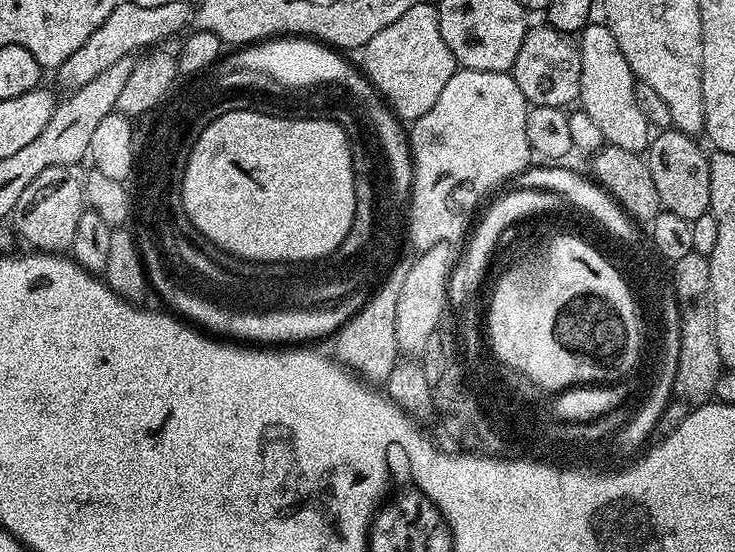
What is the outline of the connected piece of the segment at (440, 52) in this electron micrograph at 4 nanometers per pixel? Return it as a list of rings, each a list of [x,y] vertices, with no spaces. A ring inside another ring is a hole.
[[[426,2],[422,6],[414,6],[386,26],[386,30],[378,30],[374,38],[364,45],[364,66],[362,72],[377,93],[386,101],[389,108],[401,121],[415,122],[442,98],[442,89],[446,82],[458,70],[454,54],[450,54],[450,46],[442,39],[440,14],[437,5]]]

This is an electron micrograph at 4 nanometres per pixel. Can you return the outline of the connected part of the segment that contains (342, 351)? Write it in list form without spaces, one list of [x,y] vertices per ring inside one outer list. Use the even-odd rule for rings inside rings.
[[[396,282],[381,283],[361,308],[353,313],[345,321],[343,327],[335,333],[335,359],[349,369],[354,370],[355,375],[365,381],[387,381],[388,375],[392,373],[394,366],[398,362],[395,326],[396,315],[398,314],[399,288],[399,283]]]

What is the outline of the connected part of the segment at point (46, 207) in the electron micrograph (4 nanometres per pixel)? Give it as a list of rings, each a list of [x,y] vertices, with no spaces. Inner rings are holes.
[[[51,167],[38,174],[19,195],[13,208],[12,224],[17,232],[41,252],[65,253],[72,247],[78,220],[86,208],[81,181],[71,176],[68,168]]]

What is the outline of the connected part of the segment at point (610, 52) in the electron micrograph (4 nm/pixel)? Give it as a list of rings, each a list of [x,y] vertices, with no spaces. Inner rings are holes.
[[[589,22],[578,33],[582,62],[579,107],[590,114],[590,119],[602,130],[608,144],[643,153],[650,143],[650,125],[642,110],[638,110],[638,102],[634,98],[638,83],[636,75],[630,70],[630,62],[626,62],[622,55],[618,38],[614,38],[607,23],[599,23]]]

